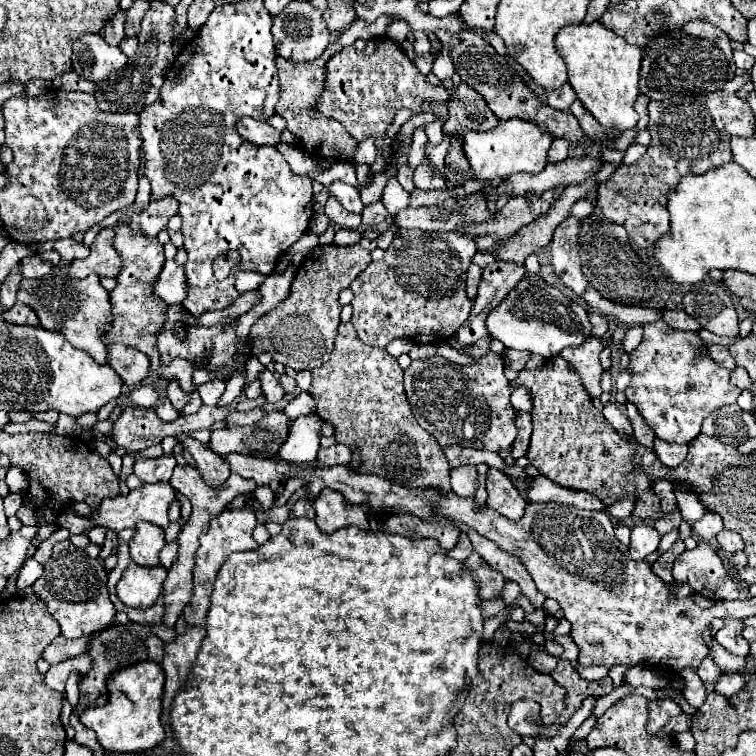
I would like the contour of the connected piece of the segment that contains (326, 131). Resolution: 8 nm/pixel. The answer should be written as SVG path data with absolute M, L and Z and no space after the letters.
M330 42L324 54L312 62L288 62L278 56L278 76L280 76L280 100L276 104L276 114L280 114L288 122L288 130L296 136L300 142L300 148L308 152L316 160L338 160L338 162L352 162L354 152L358 148L358 142L344 130L344 126L336 120L326 118L322 112L316 110L316 102L320 100L320 94L324 92L324 72L326 72L326 60L332 58L336 52L340 52L340 42Z

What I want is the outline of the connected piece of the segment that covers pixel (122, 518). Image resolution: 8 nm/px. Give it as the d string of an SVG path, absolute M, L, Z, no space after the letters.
M156 482L156 484L144 484L138 490L130 490L128 496L118 494L116 498L106 498L104 502L100 502L100 506L96 510L92 510L90 516L86 516L90 522L94 522L96 526L102 526L106 530L112 532L120 532L124 528L134 528L138 522L150 522L160 526L162 530L168 528L170 520L168 520L168 506L174 500L174 490L168 482Z

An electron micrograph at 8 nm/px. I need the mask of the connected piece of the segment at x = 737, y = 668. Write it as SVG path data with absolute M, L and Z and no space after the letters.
M712 640L712 644L708 644L708 648L710 648L712 656L714 656L716 666L722 672L726 672L726 674L734 674L734 672L736 674L746 674L746 660L744 658L734 656L730 652L724 652L724 648L716 640Z

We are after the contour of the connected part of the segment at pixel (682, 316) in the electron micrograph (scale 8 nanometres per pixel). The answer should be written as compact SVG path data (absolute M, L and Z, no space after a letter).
M662 310L662 320L674 330L692 330L692 332L700 330L700 324L682 310Z

